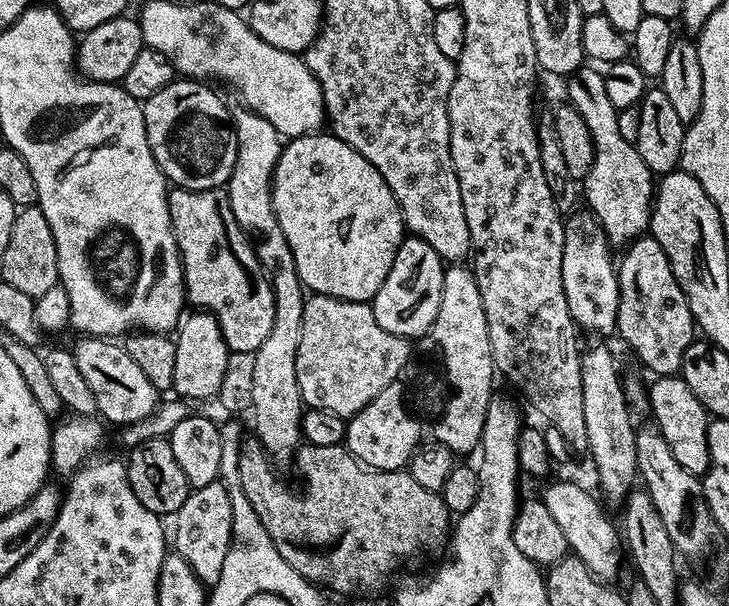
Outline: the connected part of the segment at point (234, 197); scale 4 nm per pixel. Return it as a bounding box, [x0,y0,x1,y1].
[226,130,293,262]

